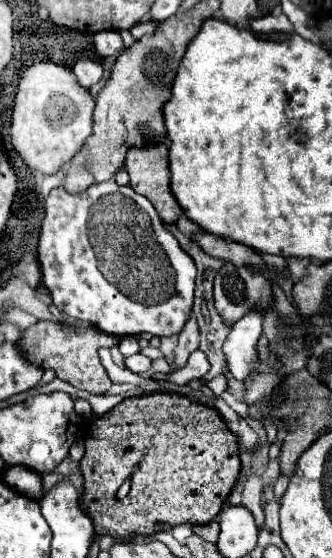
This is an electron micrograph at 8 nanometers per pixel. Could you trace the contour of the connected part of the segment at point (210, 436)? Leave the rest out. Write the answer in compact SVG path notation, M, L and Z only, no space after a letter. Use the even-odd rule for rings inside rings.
M155 392L127 398L111 412L91 418L87 424L85 456L81 460L81 474L85 478L85 494L81 498L81 506L93 518L97 540L103 534L117 538L129 534L151 536L159 530L169 530L183 522L209 524L221 512L239 478L239 454L239 438L229 430L217 408L193 402L187 396L175 392ZM131 472L135 472L135 476L129 494L125 498L117 498L119 486Z

